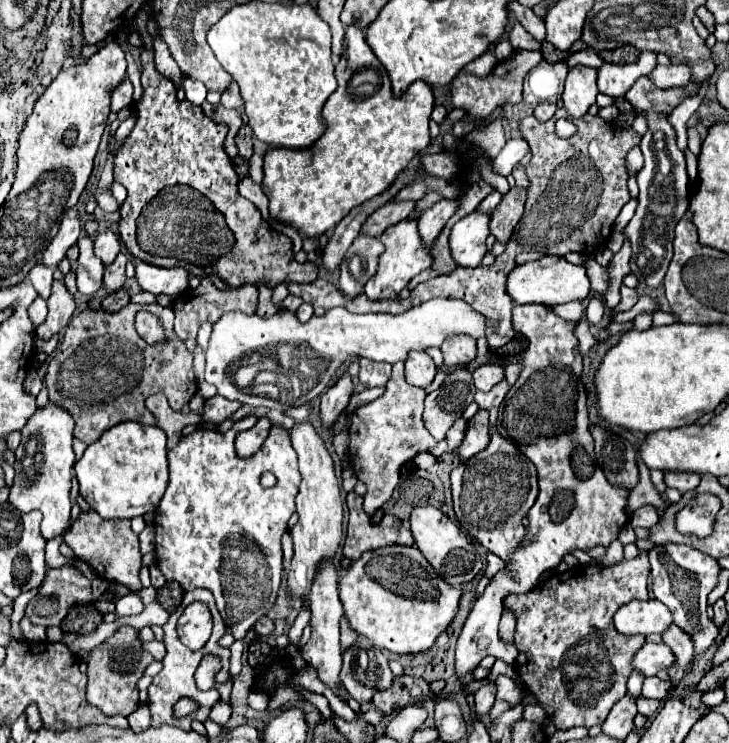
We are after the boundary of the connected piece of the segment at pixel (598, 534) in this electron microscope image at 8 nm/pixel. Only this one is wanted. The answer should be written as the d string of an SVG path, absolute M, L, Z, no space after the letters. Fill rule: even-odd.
M514 305L512 321L514 321L514 331L522 333L528 339L528 347L520 355L508 355L503 359L496 358L489 362L496 365L501 365L502 362L513 364L516 361L524 363L524 369L516 385L508 391L506 401L502 403L502 413L498 413L496 429L504 439L518 445L518 449L536 465L540 493L534 507L528 513L530 525L528 525L528 535L524 545L514 551L510 565L506 565L502 571L498 571L492 577L490 585L478 597L478 601L474 603L462 627L462 633L456 645L456 679L458 681L462 681L466 673L476 669L486 655L504 659L510 665L516 661L518 657L516 647L506 645L504 641L498 641L498 621L502 617L502 599L506 597L506 593L526 593L534 589L538 585L538 577L542 575L542 571L558 567L558 563L566 553L586 551L596 545L610 545L618 537L618 531L622 529L622 525L628 521L624 513L628 491L622 487L612 487L596 463L594 441L590 435L590 423L588 423L588 411L586 411L586 393L584 393L584 383L580 379L582 357L578 351L578 339L574 335L574 323L554 315L552 309L546 305ZM576 371L578 371L578 407L576 407Z

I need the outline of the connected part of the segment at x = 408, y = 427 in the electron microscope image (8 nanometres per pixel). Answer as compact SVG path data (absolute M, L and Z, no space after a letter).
M398 361L392 369L392 377L386 383L386 391L382 397L358 407L350 417L350 459L356 477L366 485L364 511L372 515L378 511L396 489L400 481L400 467L412 461L418 453L432 451L438 441L424 427L422 411L424 411L426 391L422 387L414 387L404 377L404 363Z

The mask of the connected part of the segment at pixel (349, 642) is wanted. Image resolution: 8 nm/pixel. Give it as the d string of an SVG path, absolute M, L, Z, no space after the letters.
M342 617L342 651L352 647L354 643L356 643L356 633L354 633L354 629L350 629L348 619Z

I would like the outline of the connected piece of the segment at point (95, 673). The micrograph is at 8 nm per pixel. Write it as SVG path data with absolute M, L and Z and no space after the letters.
M122 627L118 629L110 639L106 639L100 647L92 649L90 661L88 661L88 687L86 697L88 703L98 707L104 715L124 715L128 717L138 709L138 689L136 681L142 677L146 665L154 661L152 655L142 651L138 629Z

